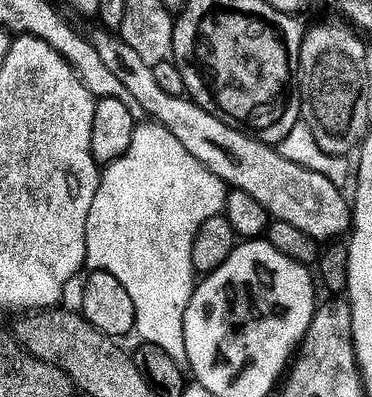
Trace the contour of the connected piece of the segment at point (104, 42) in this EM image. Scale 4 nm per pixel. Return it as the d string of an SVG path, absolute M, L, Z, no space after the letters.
M100 29L90 40L99 66L101 63L124 86L123 94L141 112L144 110L149 120L174 133L190 157L206 165L206 169L210 169L210 173L214 173L229 188L250 193L250 197L254 197L254 201L258 201L258 205L262 205L275 222L277 219L312 239L336 241L349 234L352 226L350 199L334 185L334 181L330 181L330 177L322 177L322 173L314 173L302 165L294 165L294 161L286 161L275 146L261 143L218 121L218 117L206 113L206 109L199 107L192 98L165 93L158 86L152 67L146 65L146 61L142 61L130 45L126 45L123 37L111 30Z

